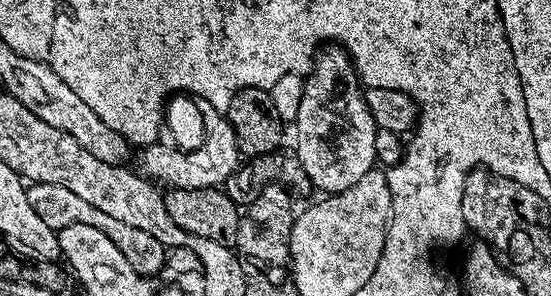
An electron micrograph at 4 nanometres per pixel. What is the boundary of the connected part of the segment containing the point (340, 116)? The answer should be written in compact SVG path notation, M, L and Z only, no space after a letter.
M327 45L318 52L315 64L311 66L311 72L309 72L304 78L304 93L301 96L301 107L297 112L297 117L293 122L293 128L295 128L295 147L293 147L294 154L299 156L301 165L305 169L305 173L309 177L312 188L319 193L334 193L336 191L344 191L349 189L349 185L353 185L357 181L361 181L361 177L365 177L365 173L369 173L376 166L375 163L375 135L377 136L377 128L373 117L369 113L369 105L367 104L367 96L364 88L359 81L359 75L355 71L355 67L351 64L351 56L347 54L342 48Z

